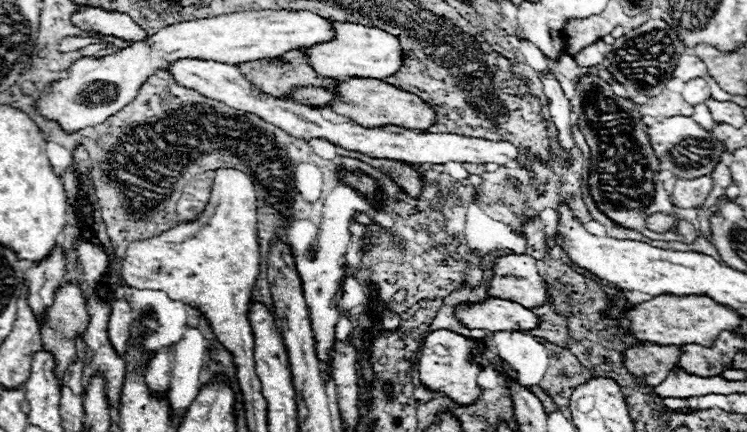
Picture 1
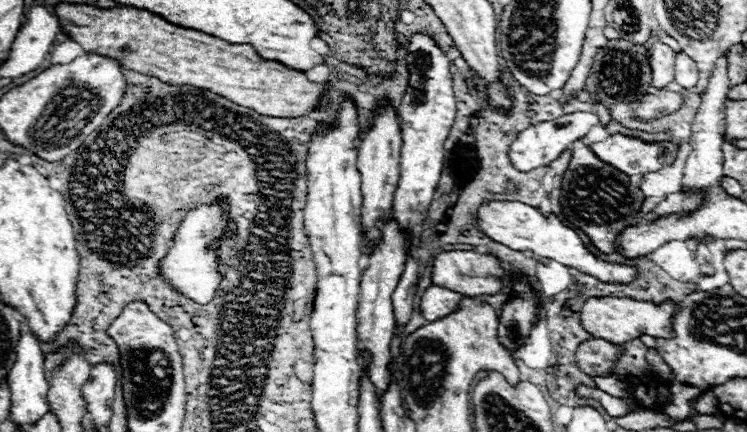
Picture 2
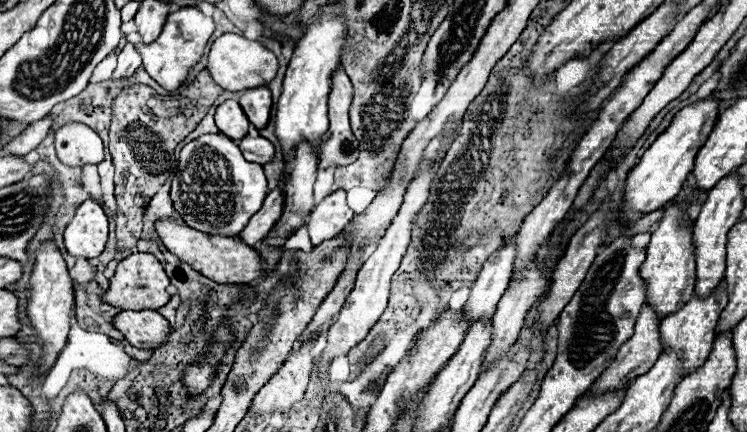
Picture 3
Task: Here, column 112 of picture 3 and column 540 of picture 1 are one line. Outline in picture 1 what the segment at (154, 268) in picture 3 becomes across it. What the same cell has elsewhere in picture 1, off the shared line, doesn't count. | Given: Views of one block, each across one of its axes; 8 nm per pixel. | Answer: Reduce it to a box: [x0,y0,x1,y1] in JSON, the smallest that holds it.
[488,254,548,308]

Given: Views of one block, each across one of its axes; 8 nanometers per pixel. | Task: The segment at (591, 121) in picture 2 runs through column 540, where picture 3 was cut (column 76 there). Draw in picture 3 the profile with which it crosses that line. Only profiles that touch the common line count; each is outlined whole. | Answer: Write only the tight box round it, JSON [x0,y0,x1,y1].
[54,122,104,166]

